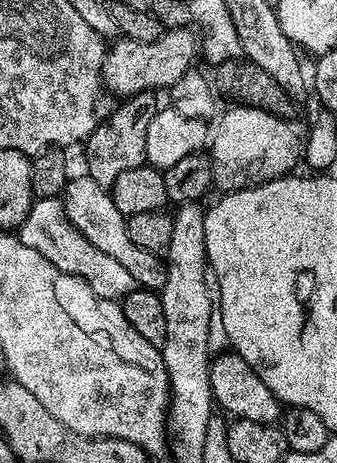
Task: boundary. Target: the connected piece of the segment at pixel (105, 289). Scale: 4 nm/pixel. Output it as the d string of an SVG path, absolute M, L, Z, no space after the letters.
M60 197L39 198L34 201L32 208L27 212L23 224L19 227L19 241L39 251L43 257L55 268L59 268L64 274L75 276L83 280L100 298L112 298L124 300L132 290L138 289L138 284L123 268L123 264L117 263L105 252L99 252L95 244L91 244L72 224L65 215L65 203Z

